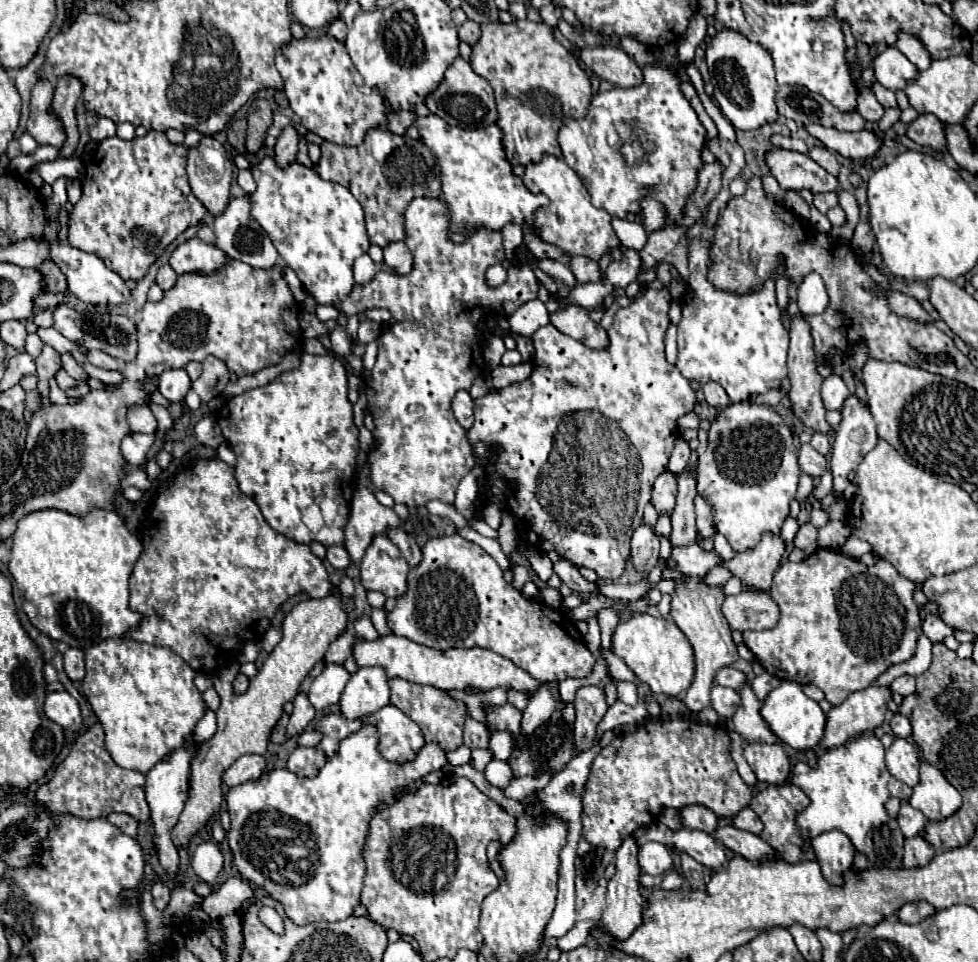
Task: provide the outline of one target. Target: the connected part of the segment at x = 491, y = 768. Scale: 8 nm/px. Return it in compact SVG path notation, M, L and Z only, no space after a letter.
M491 760L491 762L487 764L487 768L485 768L485 778L487 778L493 786L497 786L497 788L505 788L505 786L511 782L511 778L513 778L511 768L509 768L509 762Z

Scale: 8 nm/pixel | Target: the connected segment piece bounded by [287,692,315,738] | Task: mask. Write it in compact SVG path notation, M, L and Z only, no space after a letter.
M299 692L293 700L293 704L295 704L295 710L293 710L289 726L287 726L287 736L289 738L301 734L307 728L307 724L315 718L315 708L311 706L311 702L307 698L307 692Z

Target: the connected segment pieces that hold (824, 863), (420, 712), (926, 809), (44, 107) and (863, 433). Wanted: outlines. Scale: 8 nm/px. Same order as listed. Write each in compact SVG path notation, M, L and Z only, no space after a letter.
M825 832L811 842L815 850L815 860L821 866L825 880L831 886L841 886L845 872L853 864L853 846L843 832Z
M391 678L389 686L391 686L391 702L389 704L397 704L399 708L405 708L405 712L409 712L409 718L413 722L417 722L421 726L421 730L425 732L427 742L437 740L441 744L441 748L445 748L445 752L455 750L463 744L463 716L467 712L463 702L449 698L439 688L413 684L413 682L401 680L401 678Z
M923 762L921 780L913 788L909 802L913 808L921 810L931 822L937 822L949 818L959 810L961 794L945 780L941 770Z
M39 80L31 92L31 116L27 120L27 132L37 144L49 144L61 148L65 144L65 130L61 120L51 112L55 86L49 80Z
M849 394L849 398L845 400L841 408L841 422L835 428L835 440L833 440L833 450L831 450L831 472L835 476L833 488L847 488L847 484L853 478L855 466L861 462L861 458L869 450L873 450L875 444L877 444L877 432L875 432L875 424L873 424L869 408L861 402L857 394Z

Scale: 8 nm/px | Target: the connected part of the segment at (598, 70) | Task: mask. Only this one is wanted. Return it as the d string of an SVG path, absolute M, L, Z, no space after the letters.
M609 46L583 48L581 60L599 78L611 82L613 86L633 88L639 86L643 80L641 68L621 48L609 48Z

